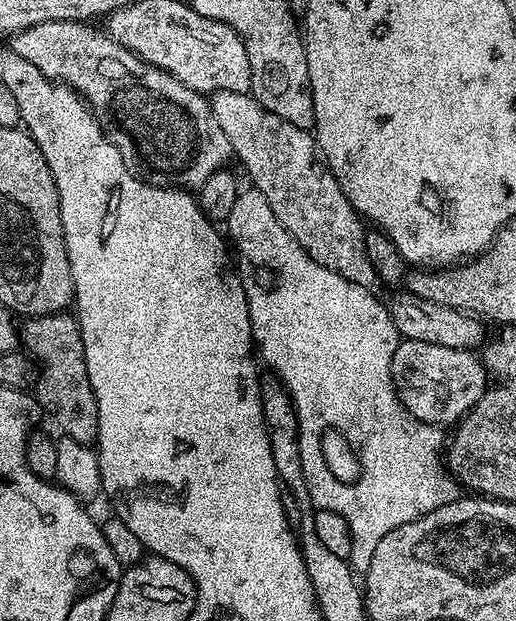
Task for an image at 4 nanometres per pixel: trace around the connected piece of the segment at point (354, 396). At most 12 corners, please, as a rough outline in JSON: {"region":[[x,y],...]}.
{"region":[[256,189],[224,230],[348,562],[459,497],[375,291]]}

